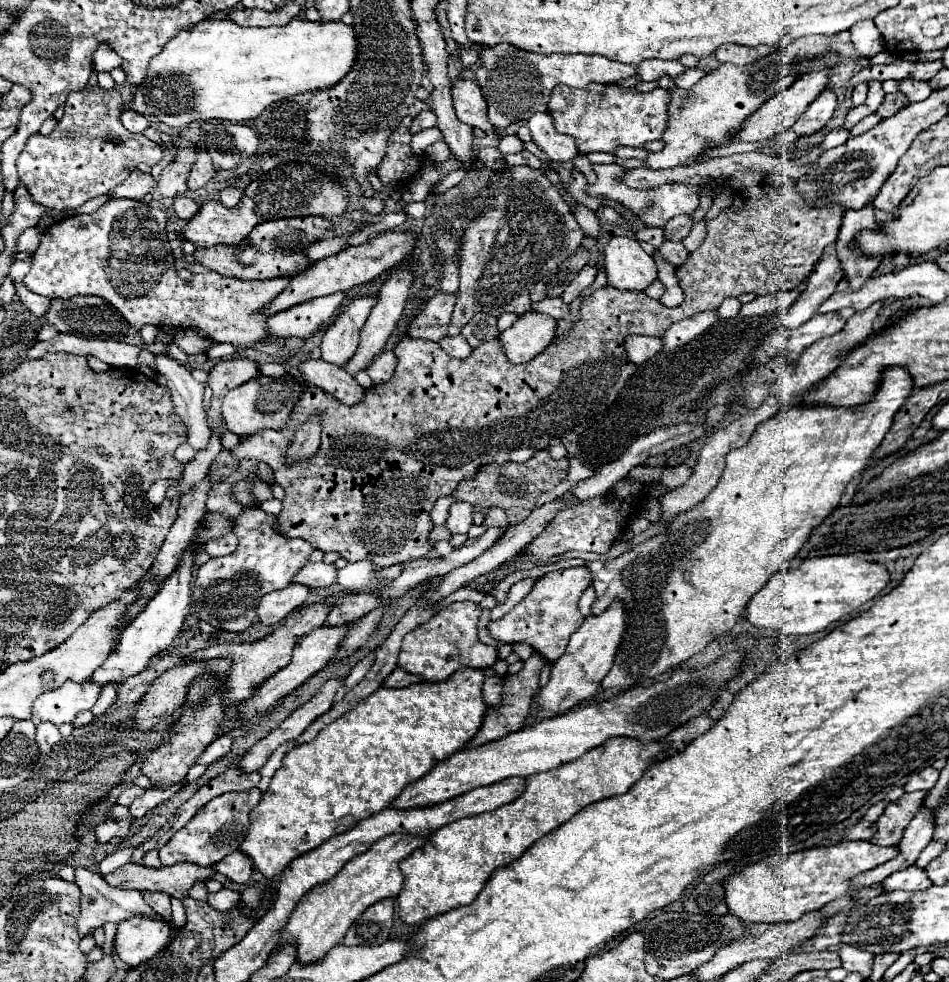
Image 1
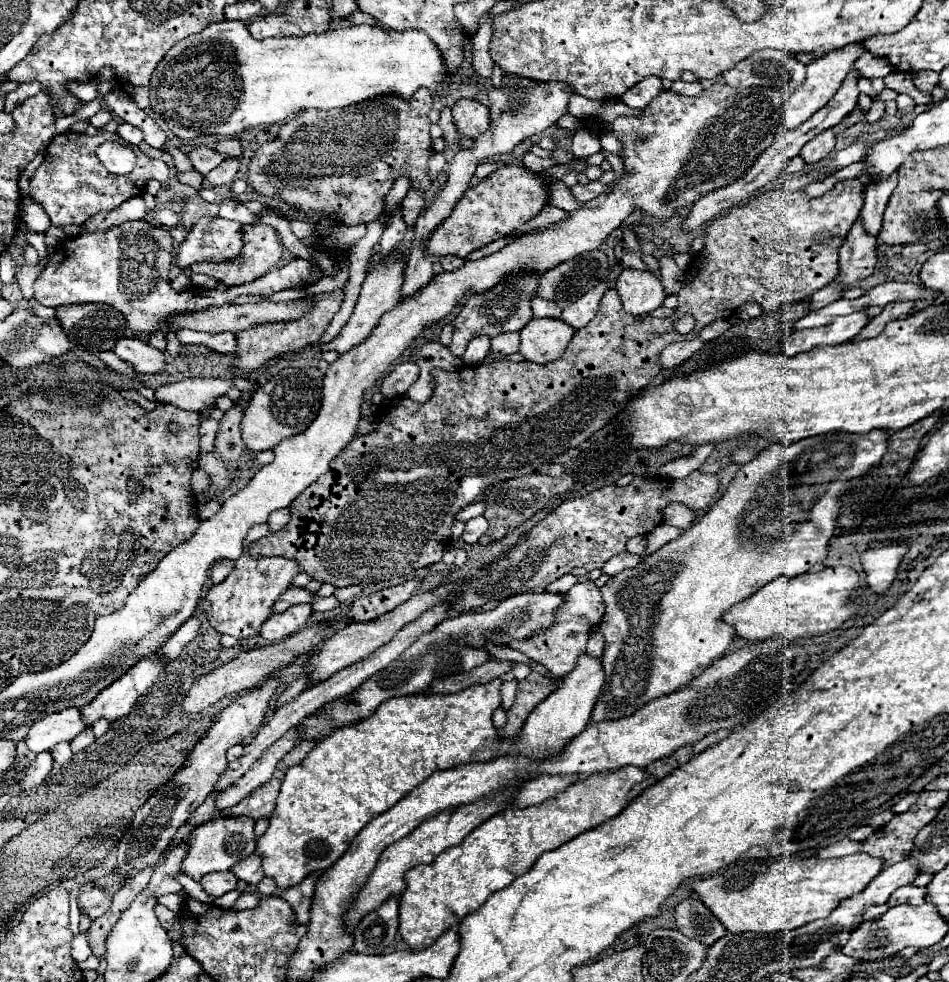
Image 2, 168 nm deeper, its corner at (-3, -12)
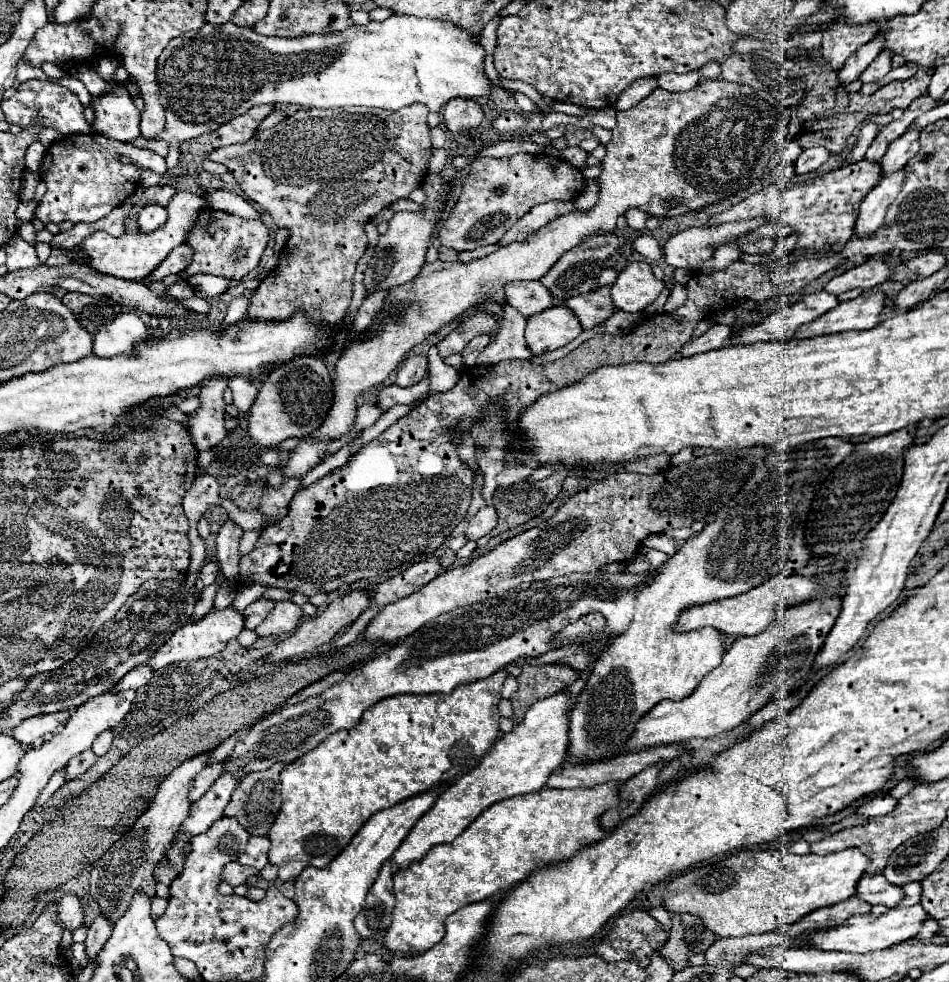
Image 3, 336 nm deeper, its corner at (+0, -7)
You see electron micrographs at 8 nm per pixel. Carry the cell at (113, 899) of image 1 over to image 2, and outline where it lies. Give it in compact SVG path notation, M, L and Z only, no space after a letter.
M79 932L73 938L73 946L71 946L71 956L75 962L83 962L91 956L91 948L89 948L89 934L87 932Z

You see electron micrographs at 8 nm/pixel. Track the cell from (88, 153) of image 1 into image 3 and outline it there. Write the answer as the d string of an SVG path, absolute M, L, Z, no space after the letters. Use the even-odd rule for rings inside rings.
M98 133L68 135L50 145L40 167L40 179L46 181L48 191L34 211L34 217L44 225L48 223L94 223L106 217L114 207L122 205L138 187L138 173L152 169L166 175L168 167L164 157L150 149L138 149L130 143L114 141ZM120 157L130 157L134 165L124 165Z

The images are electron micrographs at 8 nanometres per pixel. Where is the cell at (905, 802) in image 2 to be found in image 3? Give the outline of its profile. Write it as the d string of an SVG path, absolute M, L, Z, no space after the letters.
M878 795L858 807L858 817L880 817L888 815L896 807L896 799L890 795Z

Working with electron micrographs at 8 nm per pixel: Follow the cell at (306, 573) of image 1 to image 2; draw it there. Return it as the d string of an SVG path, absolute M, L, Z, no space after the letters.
M291 586L285 594L281 594L279 596L279 600L277 600L277 604L273 606L273 612L283 612L283 610L287 610L289 606L293 606L293 604L303 604L303 602L309 602L309 604L313 604L315 602L315 592L309 592L309 590L305 590L305 588L299 588L299 586Z

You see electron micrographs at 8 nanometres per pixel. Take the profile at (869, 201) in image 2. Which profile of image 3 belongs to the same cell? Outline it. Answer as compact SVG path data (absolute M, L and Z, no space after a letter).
M906 129L896 141L890 143L886 155L882 157L882 175L900 171L918 151L920 151L920 129Z

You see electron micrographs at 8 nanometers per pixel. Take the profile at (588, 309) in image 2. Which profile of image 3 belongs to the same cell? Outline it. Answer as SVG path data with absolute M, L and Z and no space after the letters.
M608 287L598 289L594 293L570 297L566 301L566 307L570 307L578 315L584 329L592 329L594 325L604 323L614 313L614 305L610 301L610 289Z

